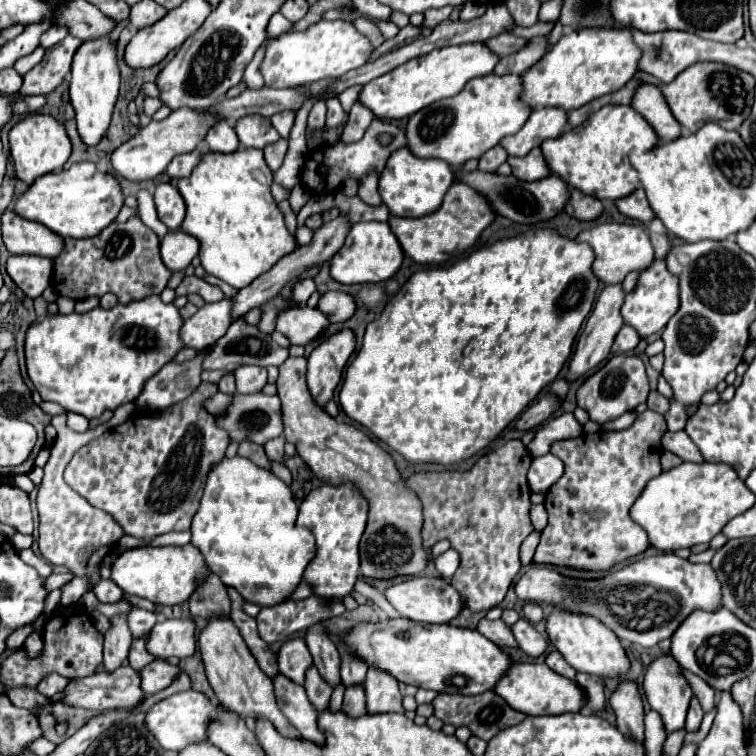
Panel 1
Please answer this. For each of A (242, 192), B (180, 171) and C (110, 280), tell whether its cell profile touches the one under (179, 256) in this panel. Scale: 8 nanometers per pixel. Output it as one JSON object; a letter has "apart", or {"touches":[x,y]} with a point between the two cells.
{"A":{"touches":[193,237]},"B":"apart","C":{"touches":[161,258]}}

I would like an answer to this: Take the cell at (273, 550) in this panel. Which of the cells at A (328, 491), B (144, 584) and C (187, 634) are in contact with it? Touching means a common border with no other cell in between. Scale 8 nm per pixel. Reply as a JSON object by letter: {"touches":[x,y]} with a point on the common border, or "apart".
{"A":{"touches":[313,558]},"B":{"touches":[202,556]},"C":"apart"}

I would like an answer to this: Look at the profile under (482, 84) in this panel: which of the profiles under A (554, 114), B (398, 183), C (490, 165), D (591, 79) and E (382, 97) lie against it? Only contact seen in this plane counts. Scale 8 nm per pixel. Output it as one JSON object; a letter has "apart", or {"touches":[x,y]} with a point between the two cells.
{"A":{"touches":[519,130]},"B":{"touches":[429,158]},"C":{"touches":[489,149]},"D":{"touches":[522,93]},"E":{"touches":[451,96]}}

